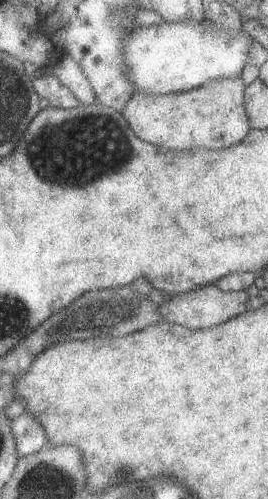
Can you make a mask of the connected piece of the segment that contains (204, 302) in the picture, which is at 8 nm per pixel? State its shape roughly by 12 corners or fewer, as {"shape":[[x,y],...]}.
{"shape":[[214,283],[161,303],[170,323],[211,328],[247,312],[249,291]]}

